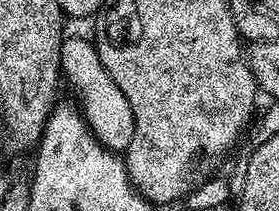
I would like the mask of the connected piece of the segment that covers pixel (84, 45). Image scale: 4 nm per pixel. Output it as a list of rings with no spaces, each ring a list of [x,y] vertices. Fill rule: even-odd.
[[[67,35],[60,46],[60,62],[62,63],[62,76],[74,87],[80,111],[86,117],[92,134],[99,142],[110,148],[113,152],[122,154],[132,142],[134,133],[134,119],[132,106],[128,106],[128,98],[124,98],[124,90],[112,82],[112,74],[104,70],[104,62],[100,62],[100,54],[94,47],[93,39],[82,36]]]

